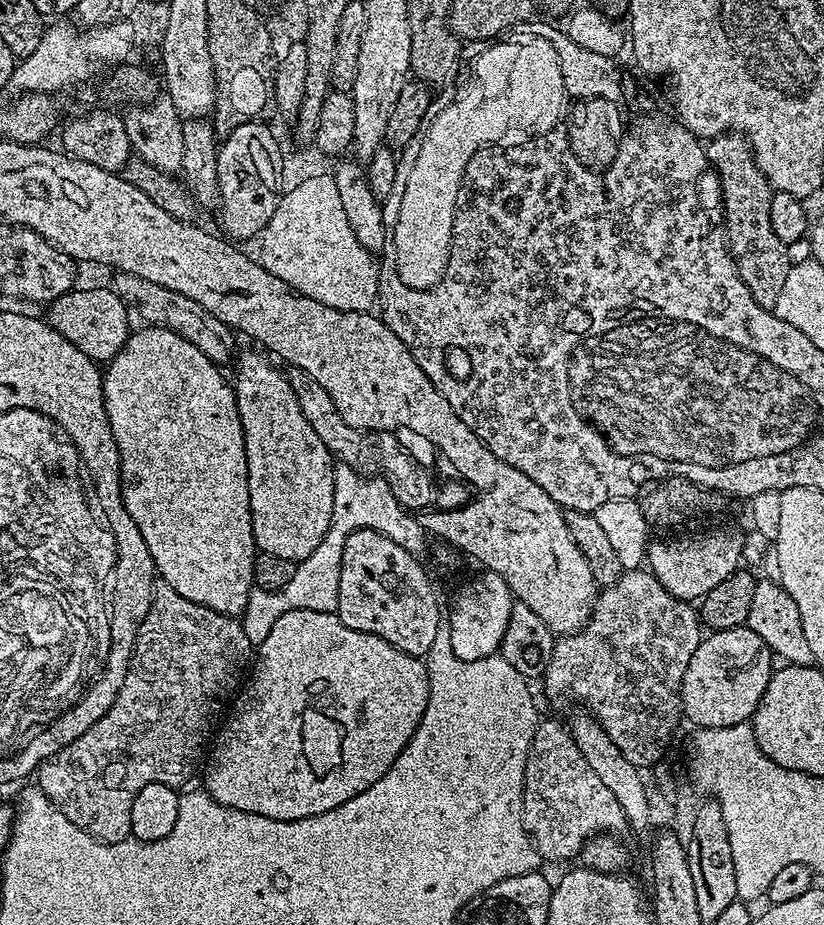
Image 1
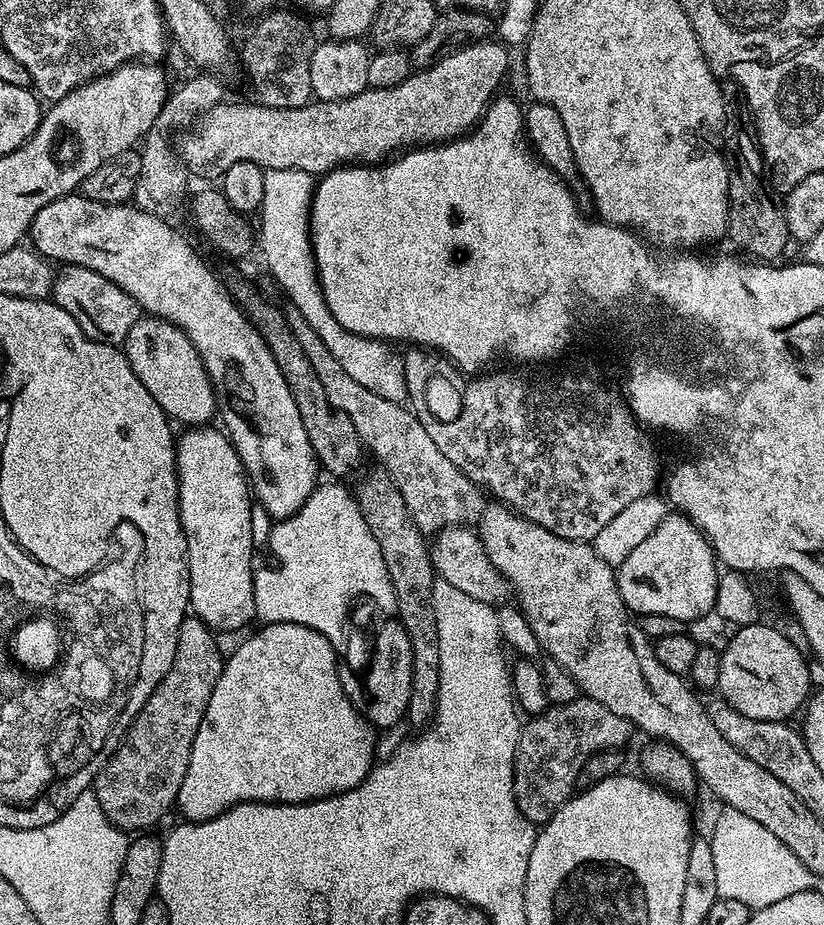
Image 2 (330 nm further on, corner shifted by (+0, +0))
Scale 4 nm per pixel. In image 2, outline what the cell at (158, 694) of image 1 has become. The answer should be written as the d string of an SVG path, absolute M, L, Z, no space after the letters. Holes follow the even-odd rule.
M189 614L185 616L178 630L178 650L172 669L162 678L162 682L152 691L147 702L140 707L140 713L131 717L132 725L124 736L124 741L116 748L116 753L105 759L100 773L94 781L94 791L106 818L115 828L125 834L140 834L163 818L176 803L176 795L182 786L182 778L186 778L186 766L190 762L190 750L194 742L194 734L198 734L198 726L206 714L206 706L210 702L210 694L218 682L224 669L225 657L220 656L220 648L216 645L213 629Z

